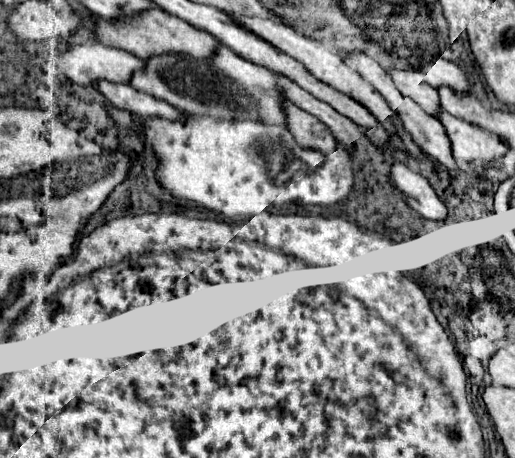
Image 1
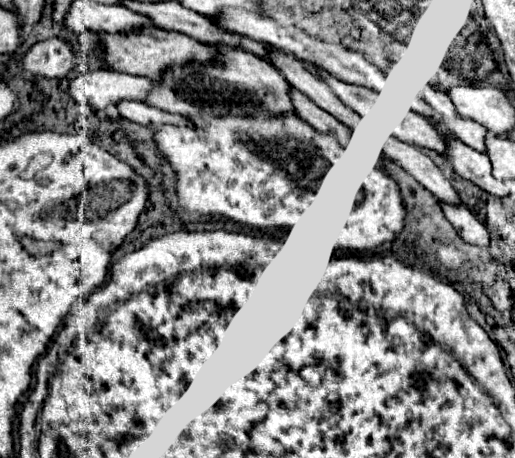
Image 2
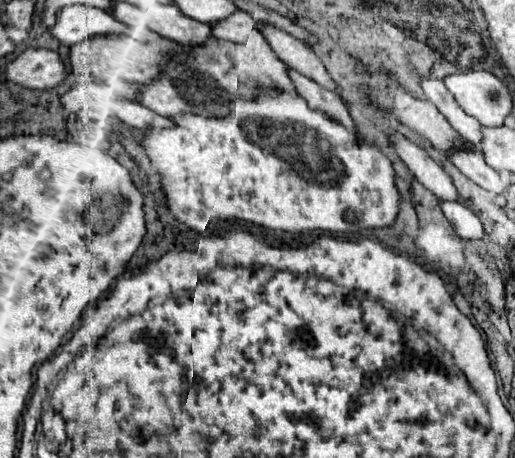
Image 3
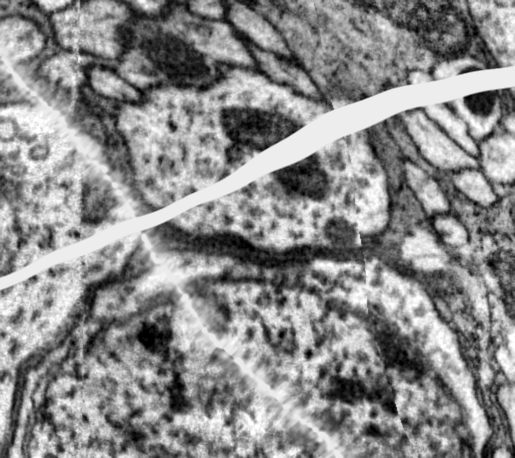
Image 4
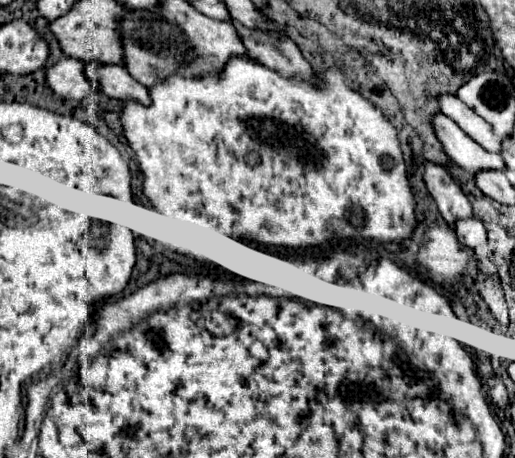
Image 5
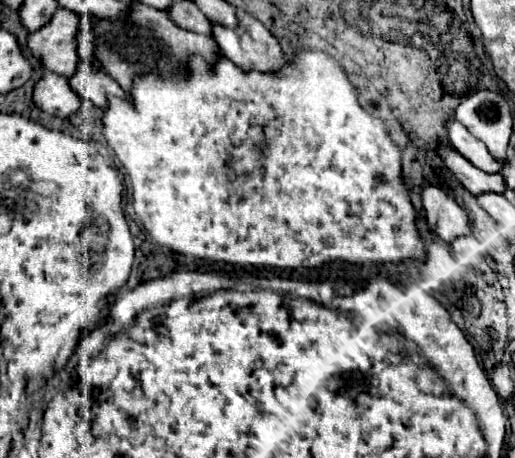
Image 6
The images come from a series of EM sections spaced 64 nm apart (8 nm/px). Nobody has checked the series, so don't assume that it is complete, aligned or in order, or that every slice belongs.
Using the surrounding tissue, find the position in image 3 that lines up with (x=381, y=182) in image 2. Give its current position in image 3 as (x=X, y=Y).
(x=368, y=166)

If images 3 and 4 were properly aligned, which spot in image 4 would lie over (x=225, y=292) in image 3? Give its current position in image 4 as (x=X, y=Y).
(x=207, y=304)

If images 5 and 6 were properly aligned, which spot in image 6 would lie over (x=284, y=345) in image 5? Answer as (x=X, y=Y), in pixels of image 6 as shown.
(x=283, y=341)

